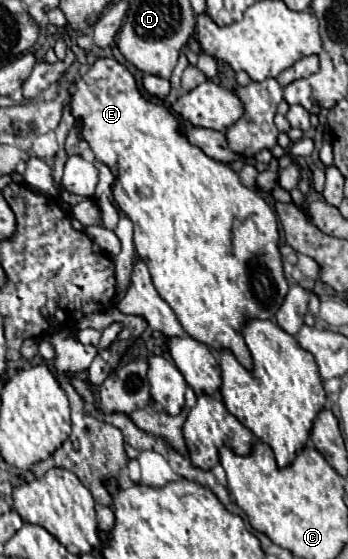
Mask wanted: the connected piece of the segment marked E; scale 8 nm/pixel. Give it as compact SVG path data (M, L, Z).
M97 59L95 65L81 77L81 81L75 85L75 93L71 95L71 111L75 117L79 117L83 121L83 131L81 131L81 137L89 143L89 147L93 149L97 161L105 163L111 167L111 171L115 173L117 181L113 185L113 197L115 197L115 203L117 207L121 209L121 213L125 213L133 225L135 225L135 249L139 253L139 257L143 261L147 262L147 267L151 271L151 277L153 277L153 283L155 283L155 289L159 291L159 297L165 301L165 303L171 303L171 309L175 311L179 323L183 323L183 329L189 337L193 337L195 341L201 341L205 343L207 347L211 349L229 349L237 361L245 367L245 369L253 369L253 361L251 361L251 353L245 345L245 339L241 335L243 331L243 325L249 321L249 319L273 319L275 313L279 311L287 291L289 291L289 283L283 275L283 265L281 265L281 253L279 253L279 229L277 229L277 215L275 211L263 201L263 197L245 187L241 181L239 181L239 175L225 163L221 161L215 161L215 159L209 159L207 155L203 155L203 151L199 151L199 147L187 143L185 135L181 133L181 125L177 121L177 117L173 113L169 113L163 105L153 105L149 101L143 99L141 91L137 89L137 83L133 79L133 75L115 59Z

